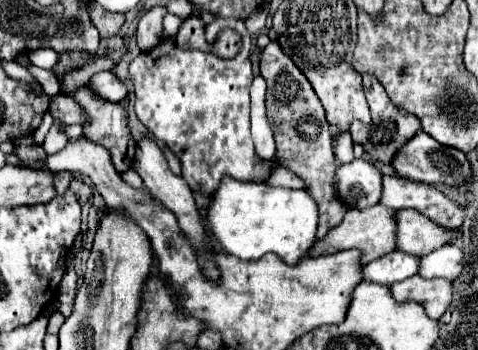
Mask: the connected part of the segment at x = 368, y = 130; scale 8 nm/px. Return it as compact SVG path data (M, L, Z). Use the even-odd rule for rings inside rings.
M369 74L363 76L363 90L365 90L367 104L369 104L369 108L371 108L371 124L365 126L365 124L361 124L359 120L353 120L353 124L351 124L351 136L353 136L355 142L361 142L361 146L365 148L367 154L371 154L373 160L391 164L391 158L393 158L393 154L397 152L397 148L401 148L403 144L407 144L407 142L419 132L421 124L419 124L417 116L413 116L413 114L397 108L397 106L389 100L383 84L381 84L375 76L369 76Z

